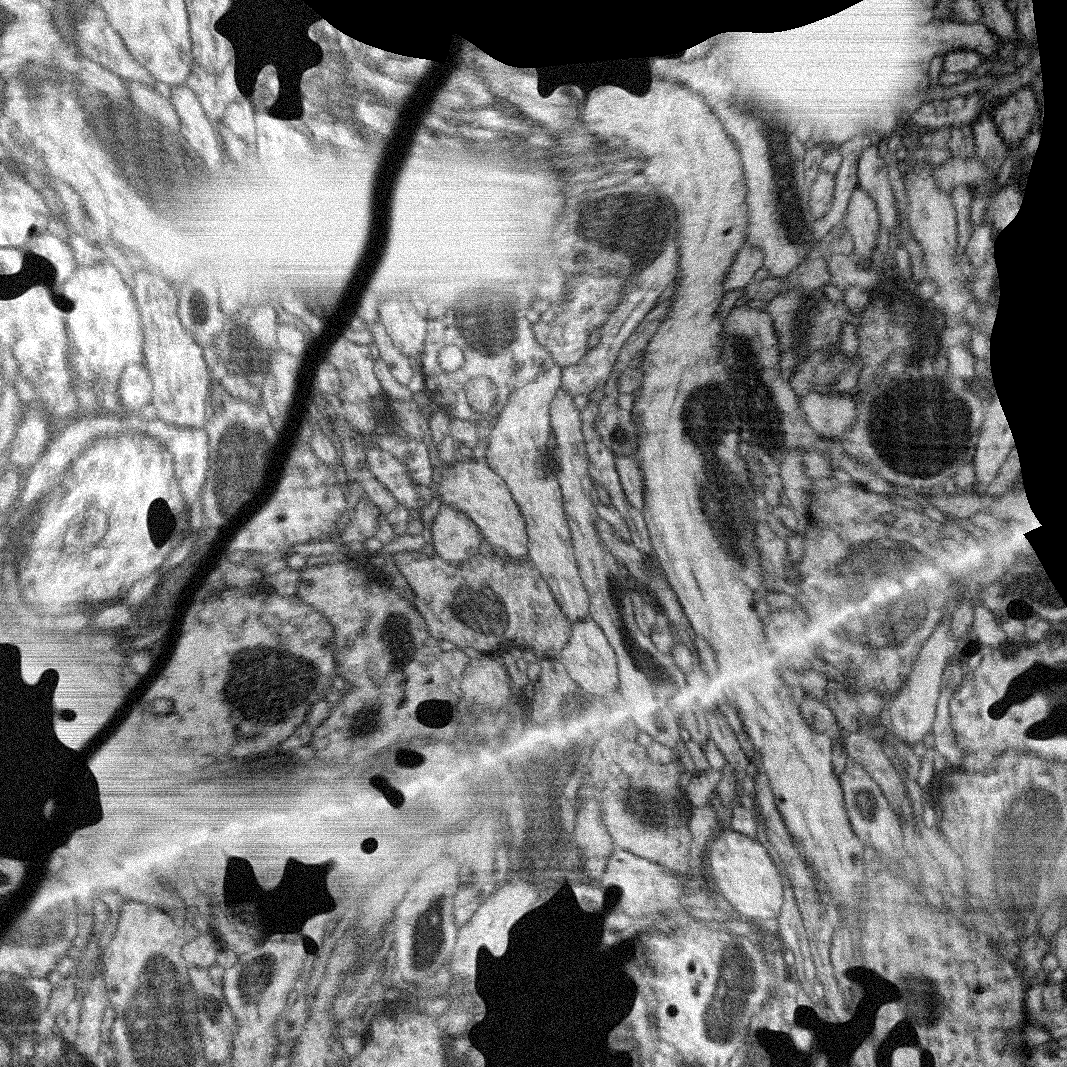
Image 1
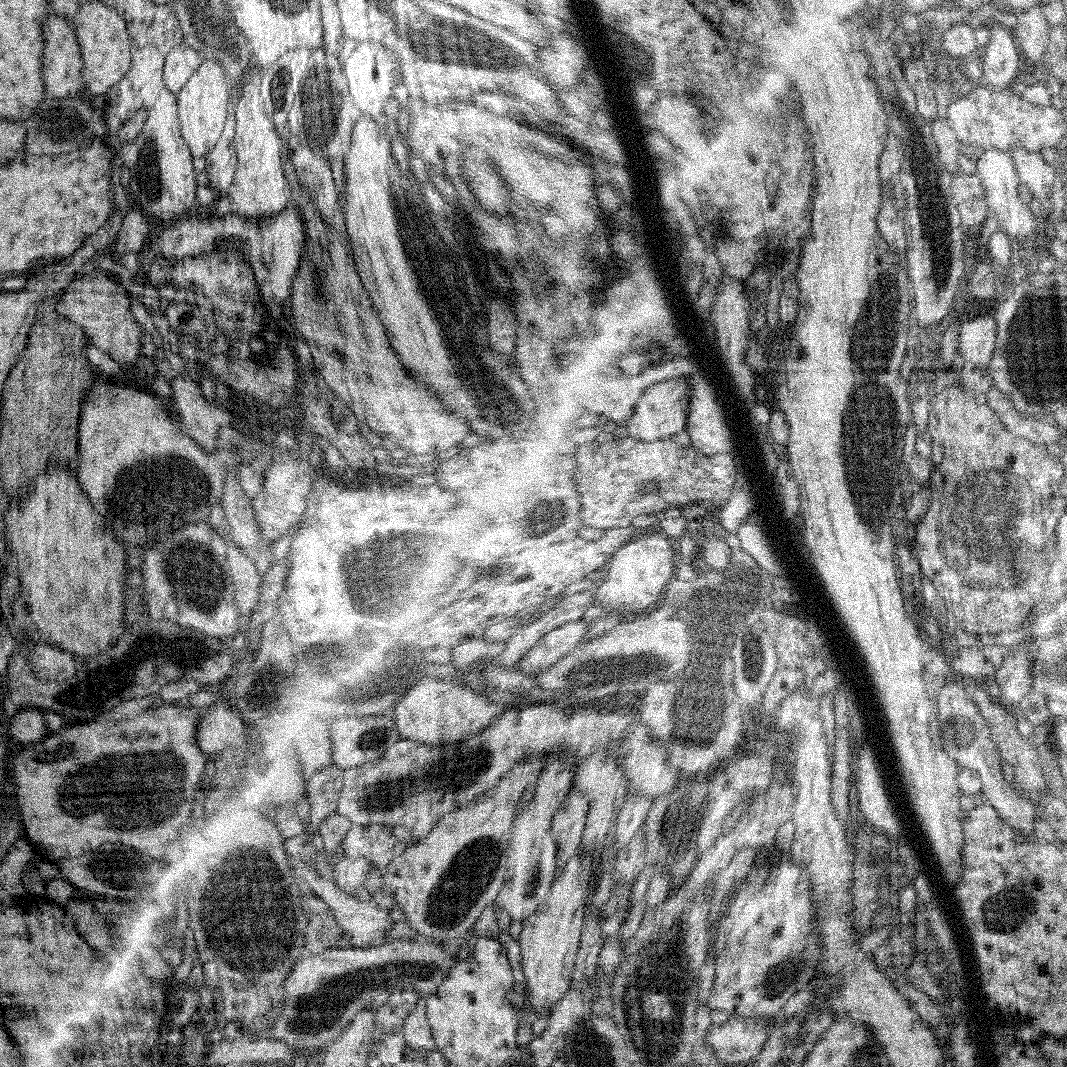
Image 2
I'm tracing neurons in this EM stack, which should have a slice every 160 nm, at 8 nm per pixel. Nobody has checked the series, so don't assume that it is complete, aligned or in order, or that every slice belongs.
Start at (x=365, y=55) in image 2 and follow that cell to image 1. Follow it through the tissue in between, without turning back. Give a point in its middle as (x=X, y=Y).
(x=290, y=340)

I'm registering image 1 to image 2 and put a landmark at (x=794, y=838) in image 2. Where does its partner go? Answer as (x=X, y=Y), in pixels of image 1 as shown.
(x=690, y=919)

